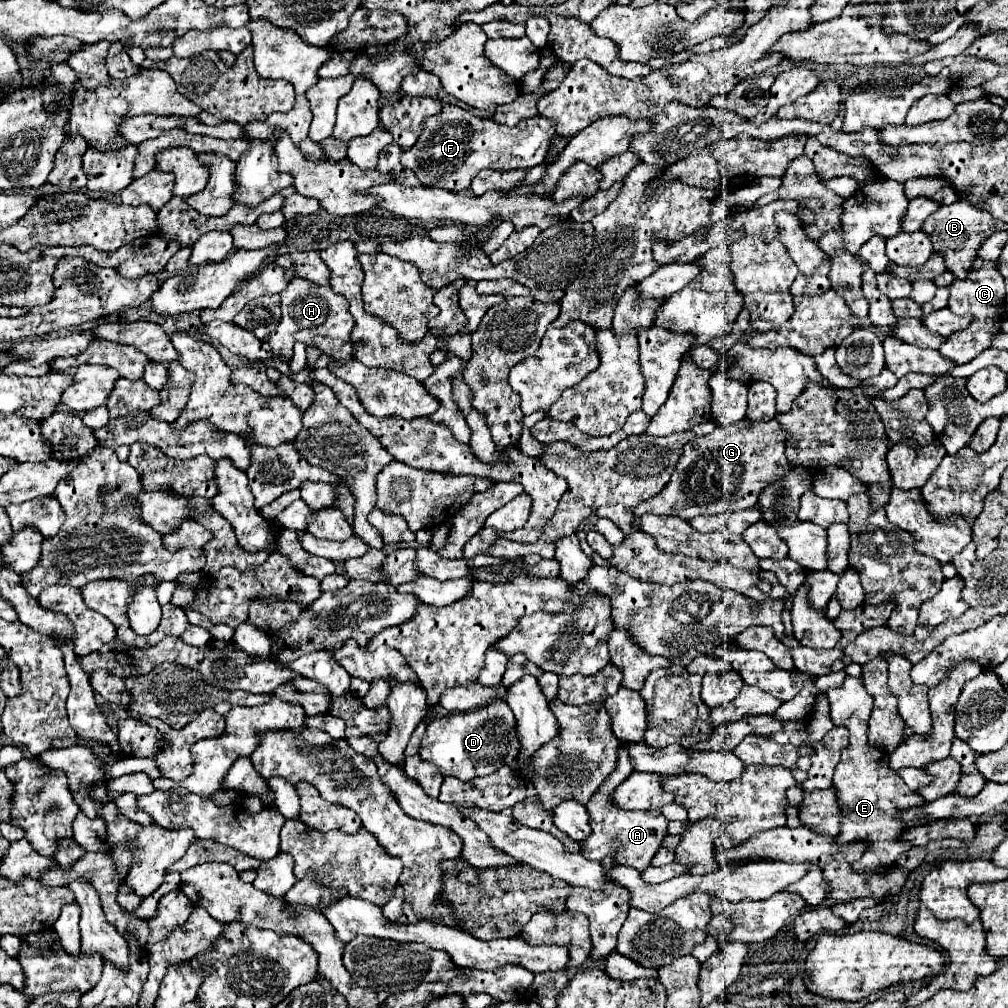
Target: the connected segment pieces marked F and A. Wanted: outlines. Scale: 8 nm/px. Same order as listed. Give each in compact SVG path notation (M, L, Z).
M445 105L441 115L429 117L425 121L423 135L409 151L401 155L401 165L405 169L411 169L417 179L427 187L441 187L459 193L469 189L473 177L481 169L511 171L541 165L547 157L553 135L555 125L541 115L525 119L515 127L509 127L499 125L491 119L473 117L467 109Z
M619 747L619 763L617 769L613 771L613 775L603 783L603 787L599 789L599 793L585 805L589 811L589 823L593 827L591 835L581 843L581 855L585 855L587 859L593 861L601 861L607 855L613 855L617 863L621 865L629 865L635 867L637 871L643 871L651 865L651 859L655 855L655 851L661 847L661 839L667 833L667 819L663 815L659 815L657 811L623 811L619 807L615 807L609 801L609 795L631 775L633 765L631 759L625 751L625 747Z

